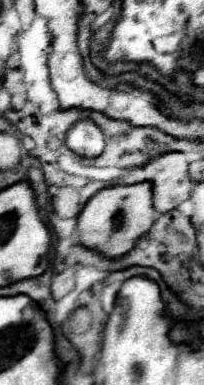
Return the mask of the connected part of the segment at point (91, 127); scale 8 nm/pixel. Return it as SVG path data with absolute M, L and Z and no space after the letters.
M78 119L66 133L66 145L82 157L98 157L104 151L104 133L92 119Z

